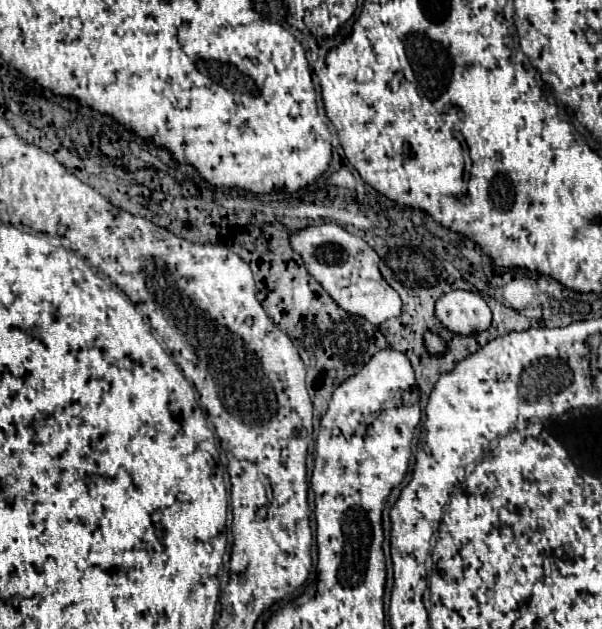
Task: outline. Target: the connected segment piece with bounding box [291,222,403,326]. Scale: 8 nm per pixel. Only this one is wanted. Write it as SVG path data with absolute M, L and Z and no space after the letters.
M335 222L307 226L291 236L293 250L303 258L309 274L329 292L329 296L349 314L357 314L379 326L403 312L399 294L383 280L377 268L377 252L359 236L349 234Z

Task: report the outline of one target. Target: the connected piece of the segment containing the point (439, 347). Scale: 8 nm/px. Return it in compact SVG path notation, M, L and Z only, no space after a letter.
M425 334L425 342L427 342L427 348L429 348L429 352L431 354L441 354L443 350L445 350L445 344L443 344L443 340L439 338L439 336L435 336L435 334Z

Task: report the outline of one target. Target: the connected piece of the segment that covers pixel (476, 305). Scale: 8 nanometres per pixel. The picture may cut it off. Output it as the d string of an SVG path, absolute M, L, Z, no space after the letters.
M451 290L435 304L441 326L457 336L473 336L491 326L493 314L487 300L469 290Z

